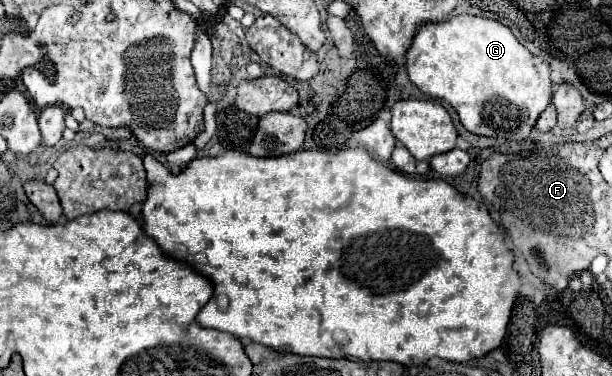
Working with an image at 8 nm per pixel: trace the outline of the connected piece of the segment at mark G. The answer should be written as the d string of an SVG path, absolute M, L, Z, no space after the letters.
M452 16L438 24L426 24L418 30L406 54L406 68L410 80L428 96L448 102L460 116L462 126L478 136L508 138L510 142L524 142L538 116L550 106L552 80L550 66L530 54L504 24L480 16Z

